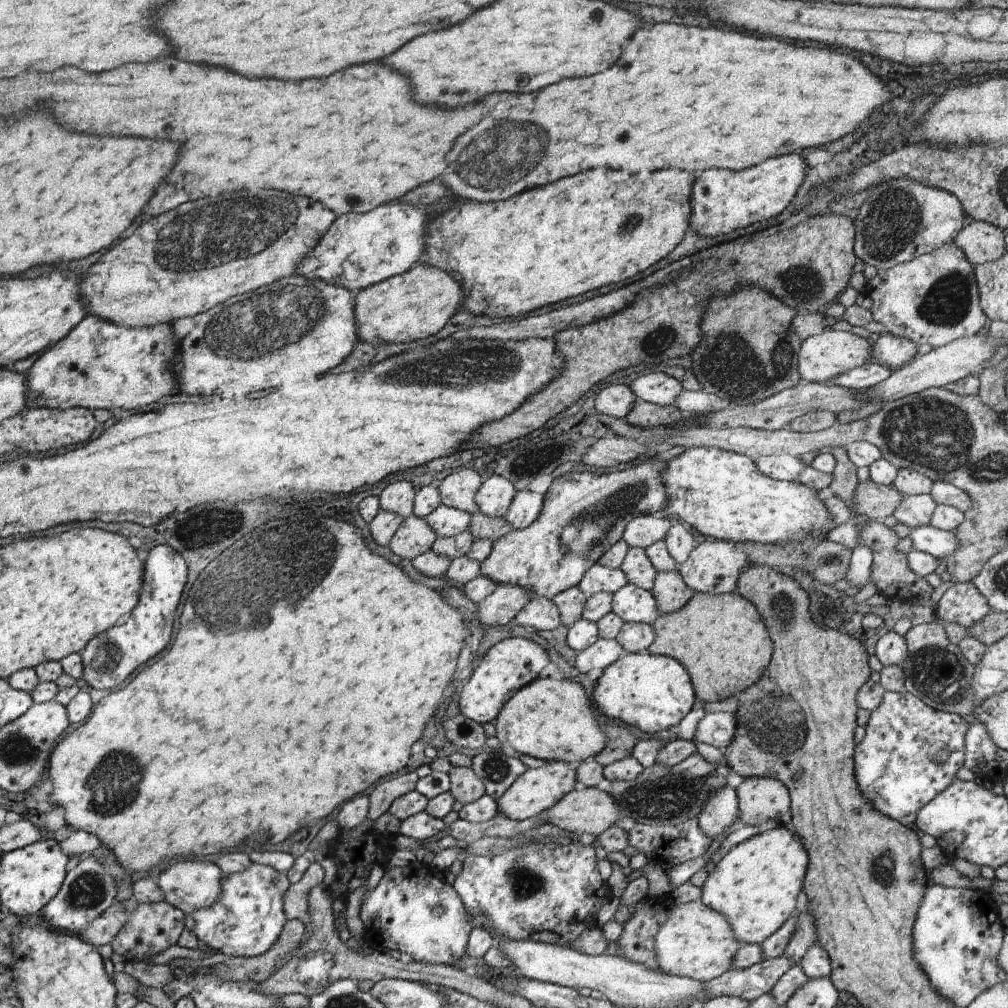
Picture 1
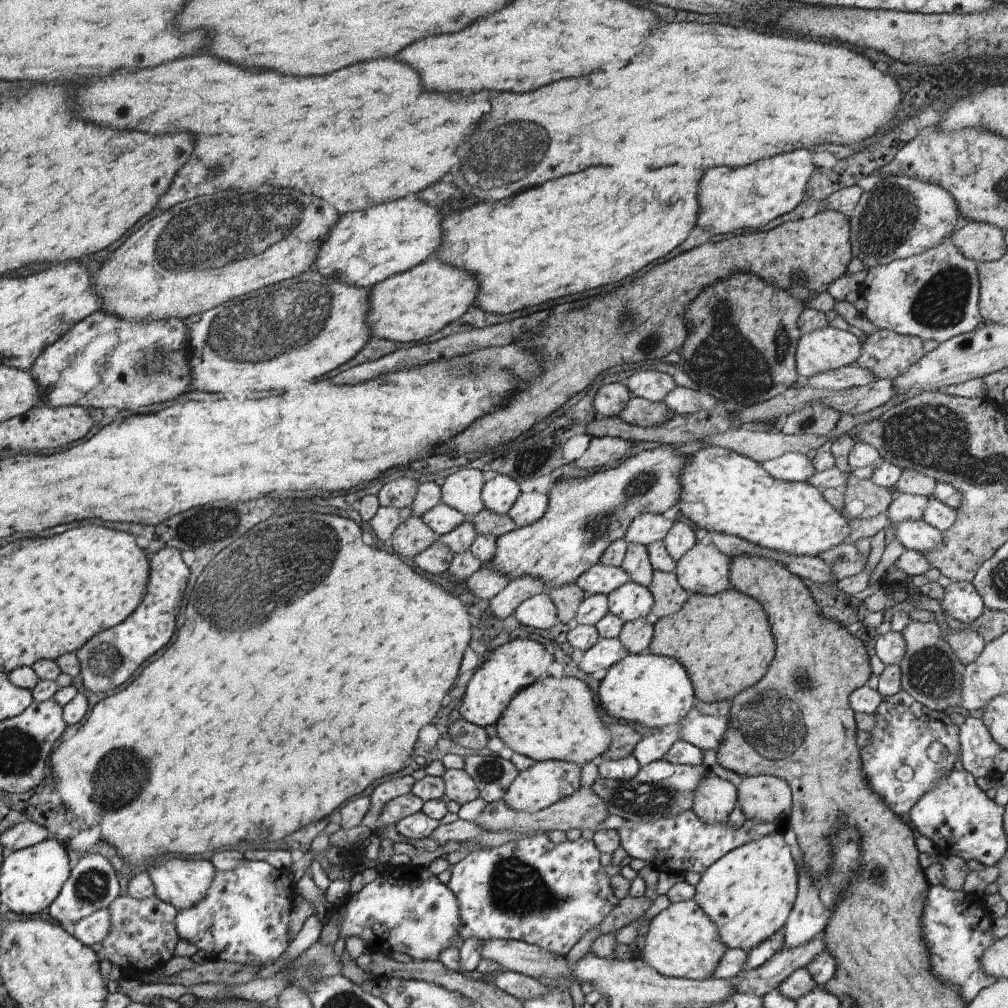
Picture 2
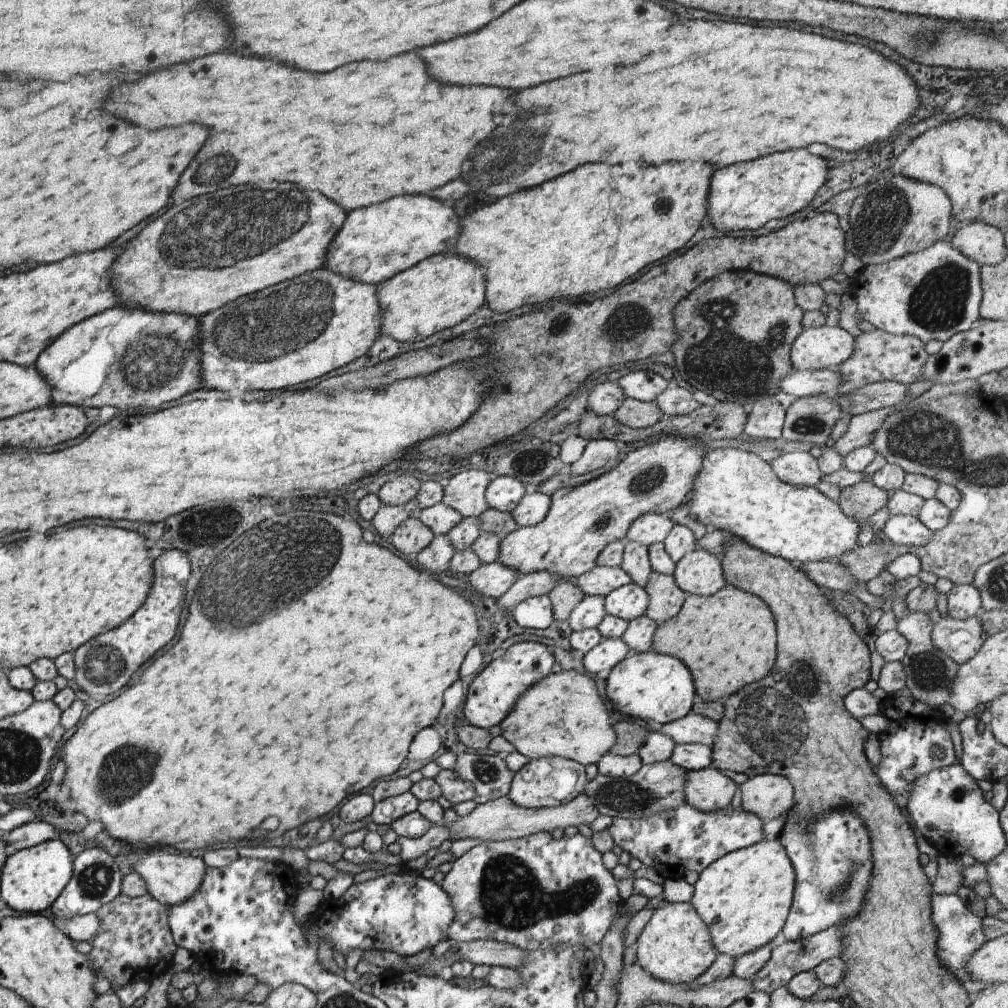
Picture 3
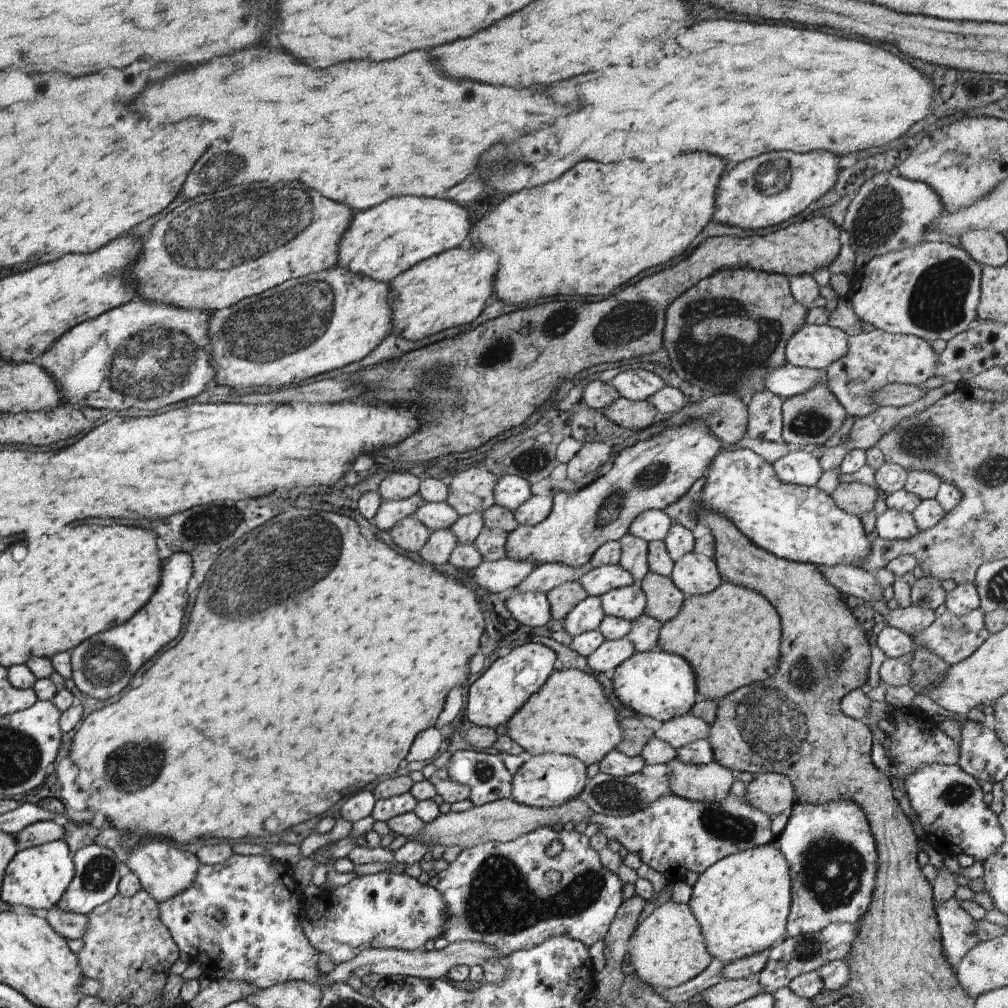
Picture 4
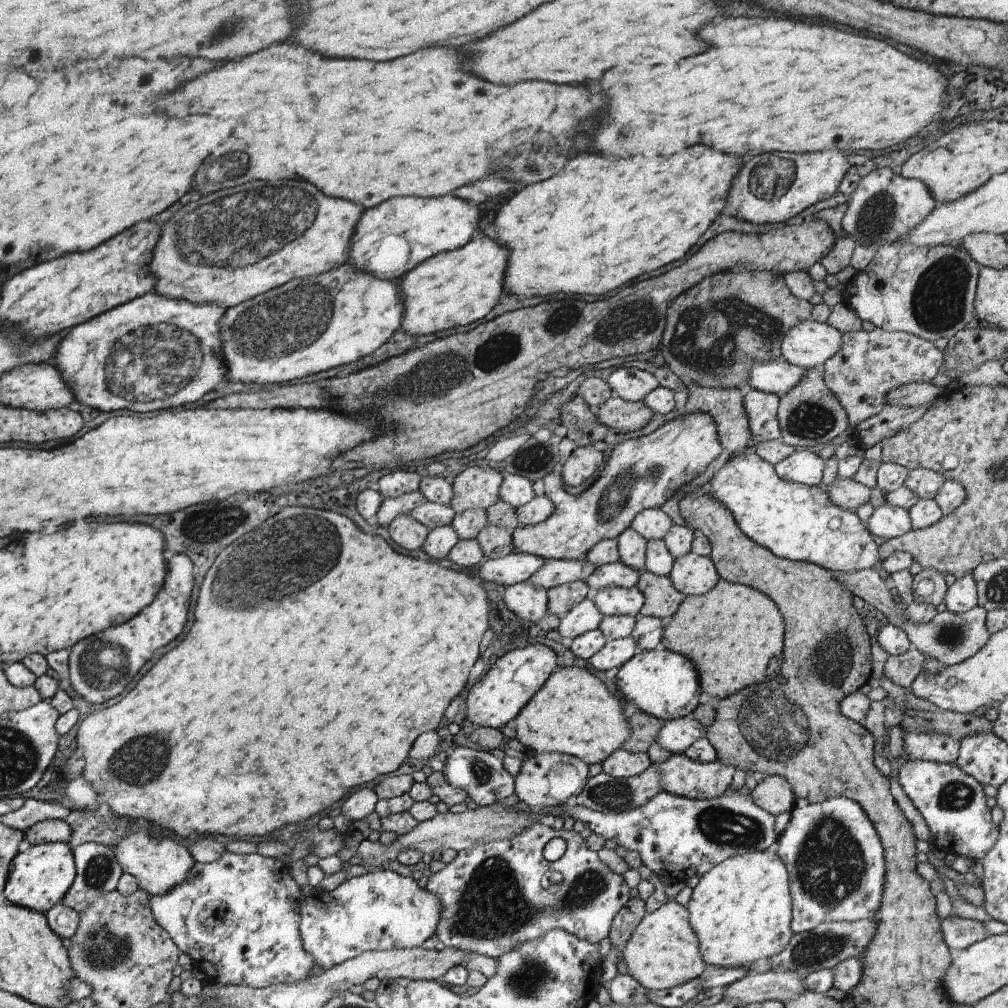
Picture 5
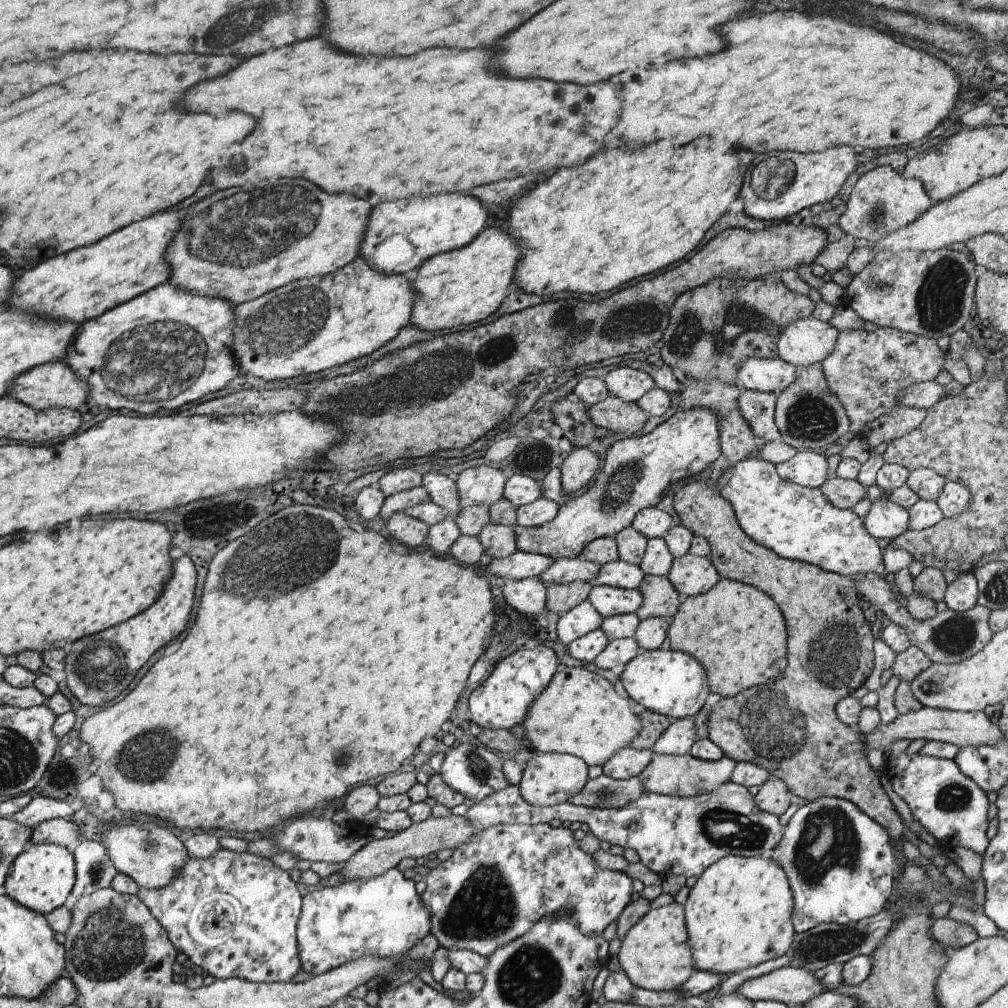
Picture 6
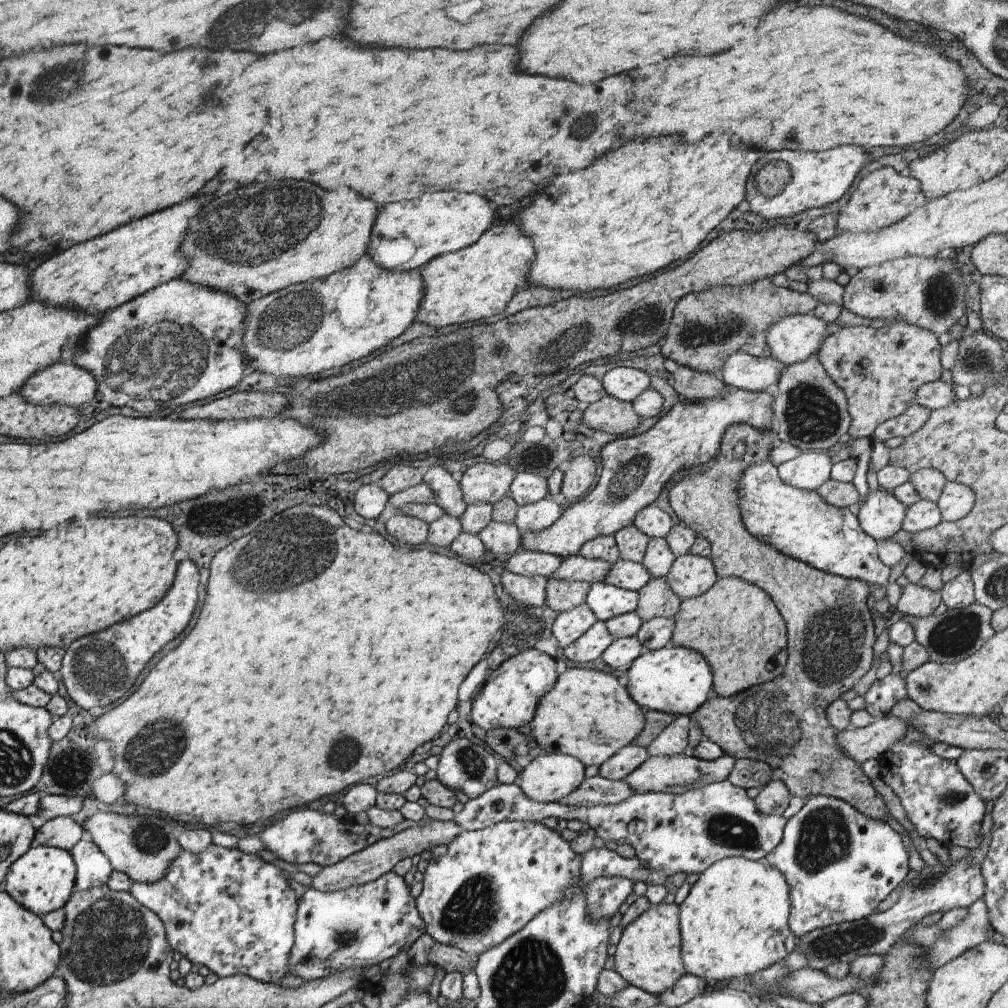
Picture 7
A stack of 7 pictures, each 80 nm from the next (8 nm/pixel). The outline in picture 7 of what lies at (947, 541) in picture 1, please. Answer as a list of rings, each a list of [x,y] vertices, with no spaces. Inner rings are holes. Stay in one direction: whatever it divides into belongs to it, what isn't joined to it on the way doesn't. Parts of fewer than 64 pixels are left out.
[[[879,489],[868,491],[855,516],[863,532],[877,541],[887,539],[901,529],[905,511],[906,507],[892,493]]]

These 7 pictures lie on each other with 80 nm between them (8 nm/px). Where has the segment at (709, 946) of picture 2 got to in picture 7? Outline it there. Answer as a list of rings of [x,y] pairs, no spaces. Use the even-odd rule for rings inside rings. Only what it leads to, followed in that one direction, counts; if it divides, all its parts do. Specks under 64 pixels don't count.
[[[678,904],[651,905],[620,933],[614,952],[614,969],[628,985],[658,995],[672,987],[685,972],[680,957]]]

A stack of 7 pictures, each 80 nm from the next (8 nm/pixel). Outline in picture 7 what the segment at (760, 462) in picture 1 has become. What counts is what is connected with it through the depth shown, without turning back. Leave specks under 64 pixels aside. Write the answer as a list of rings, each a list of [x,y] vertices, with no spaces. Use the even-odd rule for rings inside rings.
[[[807,449],[776,466],[779,478],[797,488],[816,490],[830,477],[832,464],[826,453]]]

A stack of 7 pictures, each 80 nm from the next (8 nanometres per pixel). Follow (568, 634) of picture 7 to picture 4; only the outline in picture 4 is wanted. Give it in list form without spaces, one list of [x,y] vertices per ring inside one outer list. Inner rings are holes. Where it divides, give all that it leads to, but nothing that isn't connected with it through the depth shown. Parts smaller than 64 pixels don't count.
[[[597,595],[580,600],[565,616],[564,627],[570,636],[597,629],[604,617]]]

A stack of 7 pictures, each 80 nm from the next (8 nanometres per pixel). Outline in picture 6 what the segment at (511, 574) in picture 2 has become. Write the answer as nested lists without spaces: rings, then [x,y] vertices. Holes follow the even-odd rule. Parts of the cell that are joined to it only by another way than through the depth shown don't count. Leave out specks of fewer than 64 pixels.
[[[709,409],[676,411],[650,433],[614,442],[605,453],[604,464],[596,472],[593,486],[581,496],[568,496],[560,485],[560,469],[551,469],[542,478],[541,496],[559,505],[553,520],[534,527],[515,524],[516,550],[559,559],[581,555],[585,546],[601,537],[614,537],[629,527],[637,512],[655,507],[664,490],[677,480],[702,474],[719,456],[719,429],[716,415]]]

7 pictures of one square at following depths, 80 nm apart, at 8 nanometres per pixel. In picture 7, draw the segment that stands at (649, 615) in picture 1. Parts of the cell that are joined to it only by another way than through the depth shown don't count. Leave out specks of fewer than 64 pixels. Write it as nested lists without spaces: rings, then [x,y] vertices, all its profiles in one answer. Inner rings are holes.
[[[603,581],[591,583],[584,598],[584,603],[597,621],[606,621],[633,612],[637,601],[637,591],[628,591]]]

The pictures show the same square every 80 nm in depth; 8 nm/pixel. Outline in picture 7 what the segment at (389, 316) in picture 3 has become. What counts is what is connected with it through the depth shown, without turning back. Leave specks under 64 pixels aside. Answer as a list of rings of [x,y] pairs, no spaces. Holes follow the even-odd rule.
[[[510,222],[504,226],[490,226],[475,243],[436,256],[417,268],[424,282],[424,298],[415,320],[431,328],[441,328],[448,324],[453,326],[453,324],[463,324],[463,322],[487,320],[491,316],[498,315],[503,312],[513,293],[528,284],[533,260],[535,260],[535,248],[532,240],[524,236],[516,222]]]

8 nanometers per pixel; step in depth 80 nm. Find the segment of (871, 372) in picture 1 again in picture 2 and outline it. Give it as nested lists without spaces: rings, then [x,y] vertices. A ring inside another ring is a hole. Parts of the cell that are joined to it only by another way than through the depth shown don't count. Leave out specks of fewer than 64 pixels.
[[[852,363],[838,370],[827,370],[827,372],[809,376],[805,380],[805,385],[803,387],[813,388],[813,390],[837,392],[849,388],[865,386],[865,384],[876,380],[876,378],[871,376],[869,370],[857,368],[857,366],[853,366]]]

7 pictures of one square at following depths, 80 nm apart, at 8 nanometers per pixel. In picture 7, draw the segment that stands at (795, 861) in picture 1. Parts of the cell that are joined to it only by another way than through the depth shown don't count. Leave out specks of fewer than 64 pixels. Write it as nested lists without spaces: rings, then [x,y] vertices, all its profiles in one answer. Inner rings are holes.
[[[725,857],[698,875],[695,883],[688,887],[687,896],[678,905],[680,957],[685,974],[701,977],[711,985],[718,980],[752,975],[777,961],[783,961],[790,951],[794,934],[788,927],[788,884],[777,868],[764,860]]]

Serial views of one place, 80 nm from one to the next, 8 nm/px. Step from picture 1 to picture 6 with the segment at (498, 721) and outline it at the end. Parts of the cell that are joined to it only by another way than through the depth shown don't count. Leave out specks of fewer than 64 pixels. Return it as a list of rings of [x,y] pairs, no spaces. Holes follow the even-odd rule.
[[[583,665],[563,666],[529,705],[520,722],[523,742],[533,752],[573,755],[589,767],[601,766],[614,752],[627,747],[640,727],[638,718],[629,710],[629,700],[617,696],[616,688]]]

